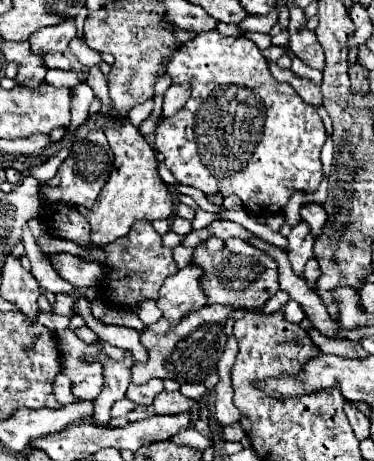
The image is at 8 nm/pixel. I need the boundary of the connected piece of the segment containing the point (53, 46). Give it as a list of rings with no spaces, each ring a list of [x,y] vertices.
[[[64,21],[60,25],[44,27],[32,33],[28,43],[30,43],[30,51],[44,61],[44,53],[64,53],[72,37],[76,37],[74,21]]]

